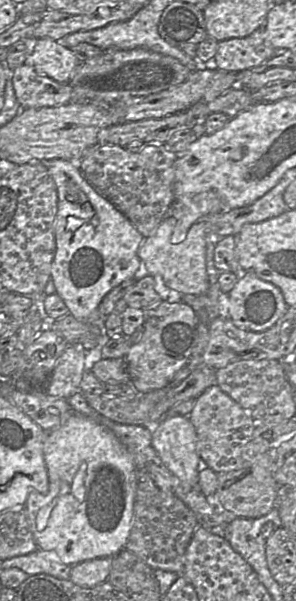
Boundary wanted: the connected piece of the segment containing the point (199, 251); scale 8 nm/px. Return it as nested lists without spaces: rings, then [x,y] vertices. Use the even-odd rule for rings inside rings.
[[[167,215],[159,224],[156,232],[142,242],[138,256],[147,273],[160,276],[164,284],[180,294],[202,295],[208,291],[209,281],[206,272],[207,223],[204,216],[196,221],[188,230],[186,238],[178,243],[171,243],[171,235],[177,226],[177,220]]]

